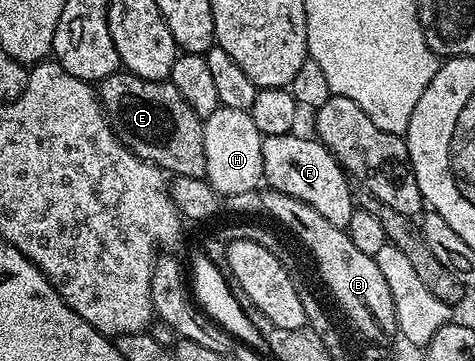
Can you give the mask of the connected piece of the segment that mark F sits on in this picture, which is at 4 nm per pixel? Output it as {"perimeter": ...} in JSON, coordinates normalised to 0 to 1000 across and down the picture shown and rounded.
{"perimeter":[[[611,366],[554,382],[554,499],[571,521],[653,562],[653,573],[661,573],[661,584],[672,584],[682,604],[695,607],[695,618],[718,629],[733,626],[745,576],[745,524],[733,482],[718,468],[707,432],[686,404],[655,377],[623,377],[621,366]]]}

